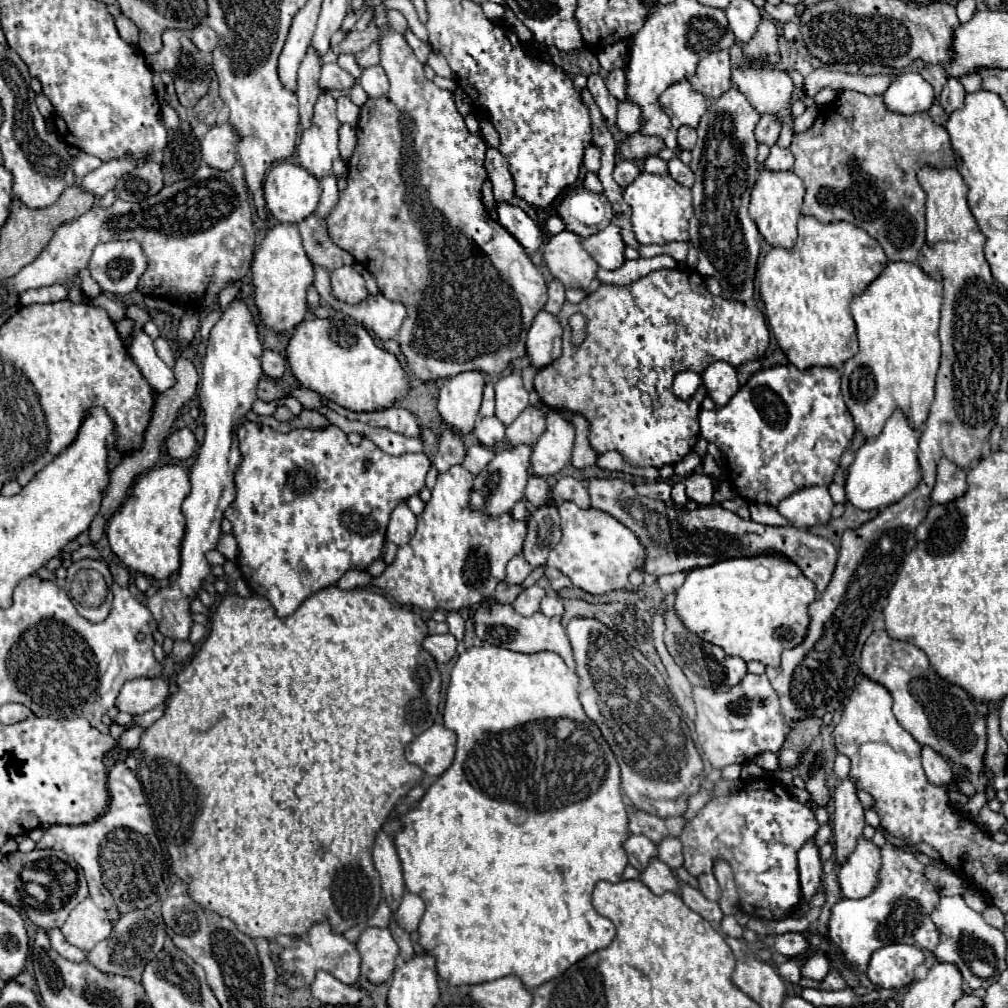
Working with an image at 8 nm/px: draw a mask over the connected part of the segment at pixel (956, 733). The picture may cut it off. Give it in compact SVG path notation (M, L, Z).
M873 631L863 647L861 673L881 683L893 697L893 713L919 745L929 745L949 757L957 767L971 773L987 771L983 757L987 745L985 717L977 715L973 699L957 685L941 679L929 665L927 655L913 643L891 639L885 631Z

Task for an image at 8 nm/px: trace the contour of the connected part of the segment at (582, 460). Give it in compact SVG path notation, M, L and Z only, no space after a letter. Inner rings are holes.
M573 415L571 425L575 429L575 447L573 447L573 457L571 463L575 469L585 469L595 465L597 453L589 445L589 423L581 415Z

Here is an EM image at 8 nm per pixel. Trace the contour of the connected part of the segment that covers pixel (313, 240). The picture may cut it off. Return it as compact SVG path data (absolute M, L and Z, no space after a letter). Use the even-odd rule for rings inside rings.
M311 215L299 223L299 235L303 241L305 253L311 257L311 261L325 267L327 271L355 263L355 259L347 251L339 249L331 241L327 233L327 223L317 215Z

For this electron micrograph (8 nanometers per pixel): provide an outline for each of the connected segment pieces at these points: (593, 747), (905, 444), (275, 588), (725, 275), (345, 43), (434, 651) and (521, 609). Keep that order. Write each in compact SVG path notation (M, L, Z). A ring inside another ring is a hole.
M495 645L469 647L457 657L451 669L451 675L453 679L447 687L443 723L447 729L453 729L457 733L457 753L455 753L453 765L427 789L419 805L403 815L405 829L399 831L395 839L397 855L403 867L405 887L409 893L419 895L427 905L427 911L419 923L419 945L429 955L435 957L437 975L449 985L463 985L463 983L475 985L475 983L485 983L485 981L513 975L513 977L519 977L523 987L531 991L539 987L541 983L547 983L549 979L563 975L573 963L581 961L589 953L605 949L615 937L615 925L607 917L595 911L595 907L591 905L591 893L597 881L617 883L623 877L623 869L627 867L627 853L623 849L623 841L629 837L629 829L627 829L627 809L621 797L619 765L607 741L601 737L597 725L587 719L579 703L577 673L571 671L557 653L541 651L541 653L525 655L525 653L509 651L505 647L495 647ZM537 719L557 719L557 721L561 719L563 723L569 723L573 731L565 737L565 743L561 743L561 737L557 735L557 721L537 723Z
M895 411L887 419L879 437L867 441L855 453L855 461L849 465L847 479L845 479L847 501L857 509L871 511L871 509L897 503L911 489L915 489L915 485L921 481L921 469L917 463L917 441L919 441L919 431L909 427L901 411Z
M243 423L237 431L239 437L239 447L241 447L241 455L243 455L243 463L235 475L235 485L237 485L237 497L235 501L227 507L225 517L233 523L233 537L239 543L239 567L243 571L243 577L247 579L249 587L269 599L273 603L273 607L277 609L279 617L287 617L291 615L309 595L333 585L339 581L339 577L343 573L347 573L349 569L359 569L365 571L375 559L379 559L379 555L383 553L383 545L385 545L385 529L389 523L389 515L391 511L397 507L397 503L405 503L411 495L419 495L419 491L425 487L425 475L431 469L431 459L425 453L405 453L405 455L389 455L385 451L381 451L371 439L361 441L361 445L351 445L347 441L347 435L339 429L339 427L325 427L325 429L293 429L289 433L277 433L273 431L269 425L261 425L261 423ZM371 459L371 467L365 469L363 461Z
M725 91L709 105L707 115L697 127L699 139L691 151L693 161L689 165L695 173L695 185L691 187L695 215L689 221L691 245L699 251L695 269L703 277L715 277L723 287L725 299L743 303L749 303L753 297L753 279L761 249L759 231L747 213L749 195L759 177L759 165L755 161L757 141L753 135L759 119L761 115L741 91Z
M369 23L369 27L365 31L355 31L355 29L349 31L349 35L339 45L333 47L333 53L335 55L341 55L341 53L357 55L365 47L369 47L369 43L377 41L377 37L379 37L379 29L373 23Z
M451 633L445 635L427 635L423 639L423 649L429 651L437 663L447 663L455 655L457 639Z
M533 585L533 587L521 591L521 595L511 603L511 607L513 607L519 615L529 617L529 615L533 615L535 611L539 611L539 601L541 601L543 595L545 595L545 589L541 589L539 585Z

